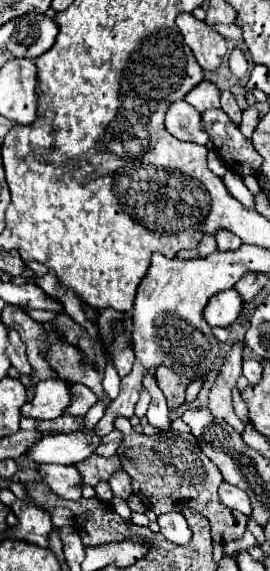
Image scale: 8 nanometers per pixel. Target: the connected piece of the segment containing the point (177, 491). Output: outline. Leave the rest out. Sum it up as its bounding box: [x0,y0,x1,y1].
[116,417,246,545]

